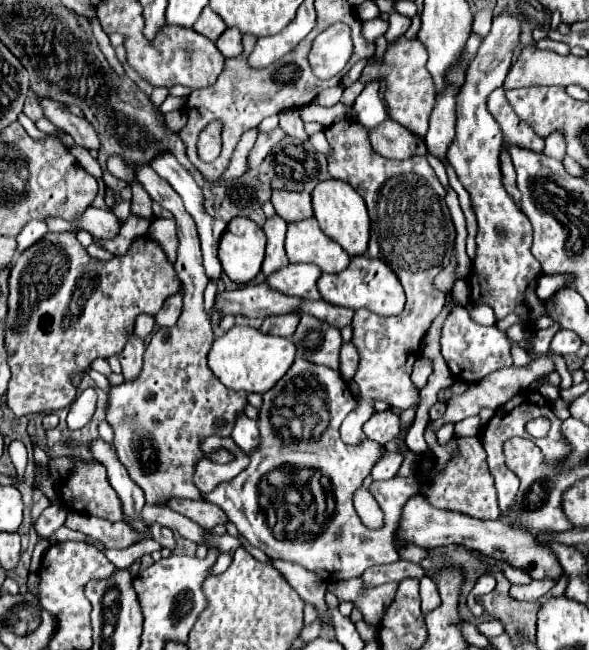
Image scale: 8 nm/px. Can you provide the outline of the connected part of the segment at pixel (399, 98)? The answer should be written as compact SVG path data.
M400 35L394 43L388 45L384 57L380 61L370 59L360 75L360 83L370 83L370 81L382 81L386 79L386 91L384 91L384 101L388 105L388 117L390 121L400 123L402 127L408 127L412 133L424 137L428 129L428 113L434 107L434 95L436 87L432 85L432 75L426 69L428 53L424 53L424 45L416 39L406 39Z

